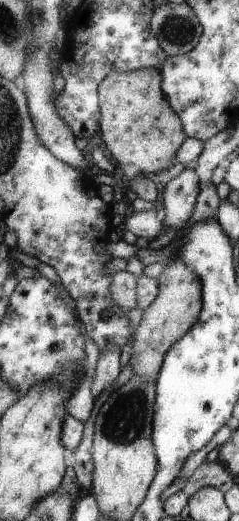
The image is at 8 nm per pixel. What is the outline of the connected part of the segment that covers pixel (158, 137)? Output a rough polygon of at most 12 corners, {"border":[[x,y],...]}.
{"border":[[161,71],[108,74],[102,141],[150,177],[188,137]]}

